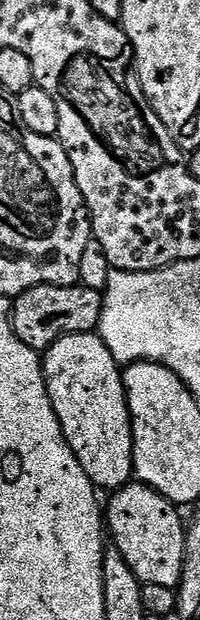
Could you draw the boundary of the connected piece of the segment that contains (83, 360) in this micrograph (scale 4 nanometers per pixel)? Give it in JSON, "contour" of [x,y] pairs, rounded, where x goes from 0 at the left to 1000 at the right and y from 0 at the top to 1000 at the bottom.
{"contour":[[[465,534],[295,544],[215,571],[210,587],[250,650],[360,732],[485,790],[575,792],[670,769],[660,677],[605,590],[570,579],[555,556],[490,539]]]}

